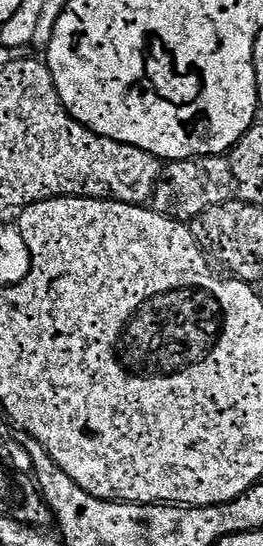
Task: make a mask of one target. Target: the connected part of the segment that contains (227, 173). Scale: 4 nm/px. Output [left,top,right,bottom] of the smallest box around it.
[152,157,235,221]

